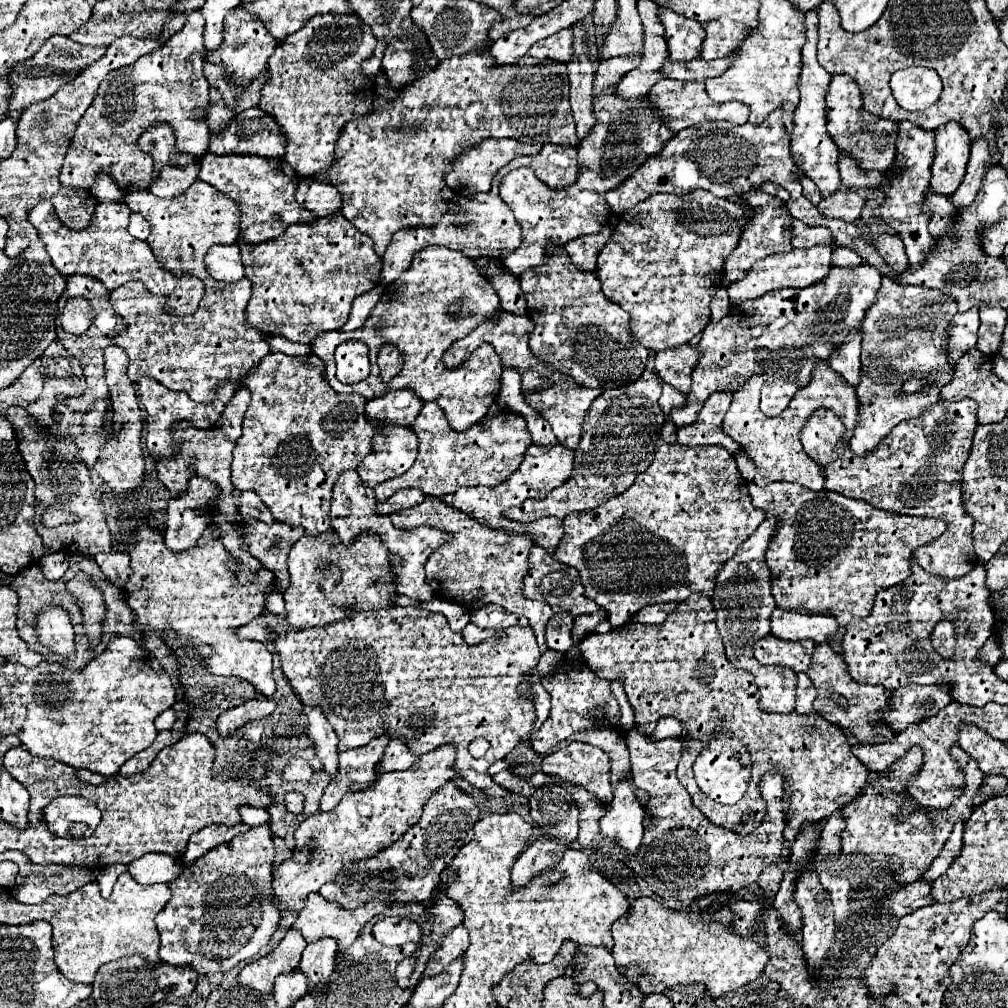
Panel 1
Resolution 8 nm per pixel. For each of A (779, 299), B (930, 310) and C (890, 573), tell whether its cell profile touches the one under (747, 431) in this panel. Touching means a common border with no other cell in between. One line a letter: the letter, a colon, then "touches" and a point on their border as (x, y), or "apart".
A: touches (791, 398)
B: touches (858, 412)
C: touches (788, 482)

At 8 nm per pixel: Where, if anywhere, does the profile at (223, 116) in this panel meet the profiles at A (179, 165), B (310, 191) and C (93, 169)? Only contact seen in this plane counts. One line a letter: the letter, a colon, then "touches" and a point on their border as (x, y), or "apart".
A: apart
B: apart
C: touches (208, 109)

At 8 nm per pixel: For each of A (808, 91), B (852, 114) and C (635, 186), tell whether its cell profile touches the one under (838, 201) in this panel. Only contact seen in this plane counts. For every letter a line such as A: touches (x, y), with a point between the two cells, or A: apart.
A: touches (831, 194)
B: apart
C: touches (833, 218)

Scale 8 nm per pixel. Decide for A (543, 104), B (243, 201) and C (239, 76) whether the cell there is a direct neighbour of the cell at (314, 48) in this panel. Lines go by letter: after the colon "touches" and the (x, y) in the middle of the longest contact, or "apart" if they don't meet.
A: touches (341, 132)
B: touches (291, 167)
C: touches (271, 56)

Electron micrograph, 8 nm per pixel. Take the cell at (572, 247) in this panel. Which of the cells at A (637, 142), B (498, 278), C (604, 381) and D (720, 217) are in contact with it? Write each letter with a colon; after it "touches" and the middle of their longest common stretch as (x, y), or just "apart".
A: touches (587, 234)
B: apart
C: touches (575, 264)
D: touches (601, 249)

